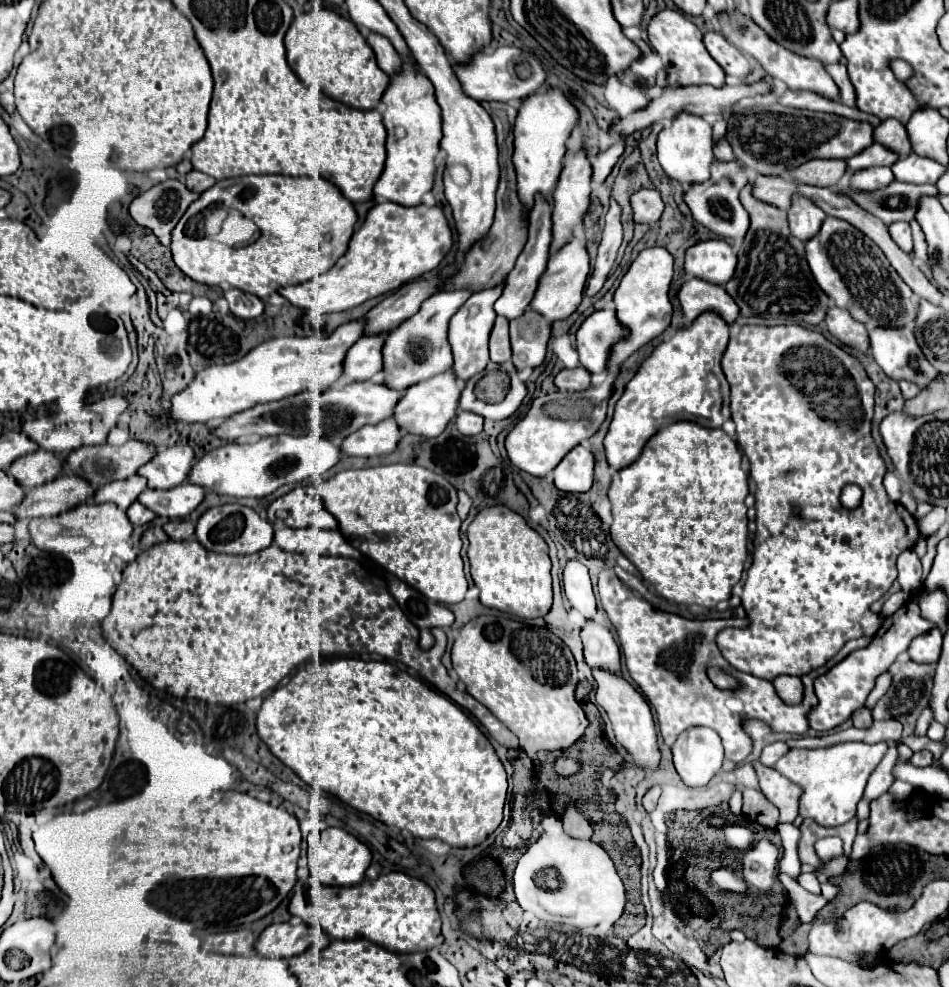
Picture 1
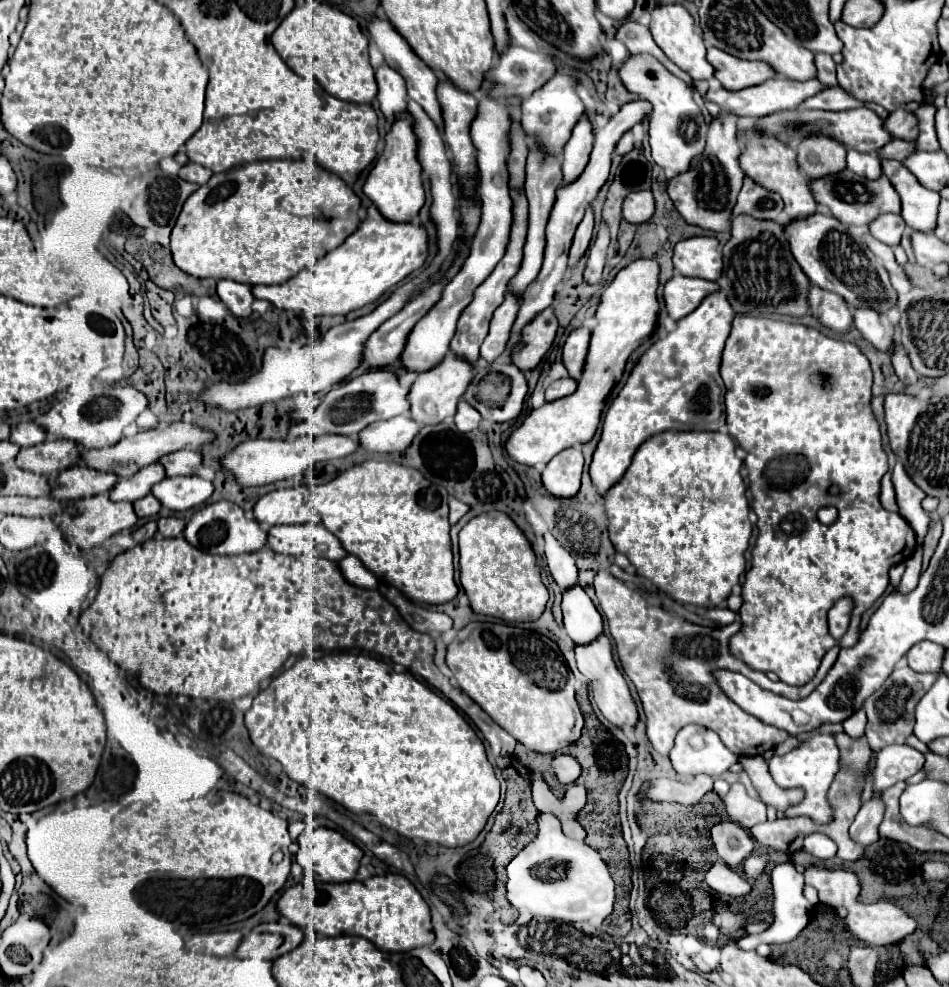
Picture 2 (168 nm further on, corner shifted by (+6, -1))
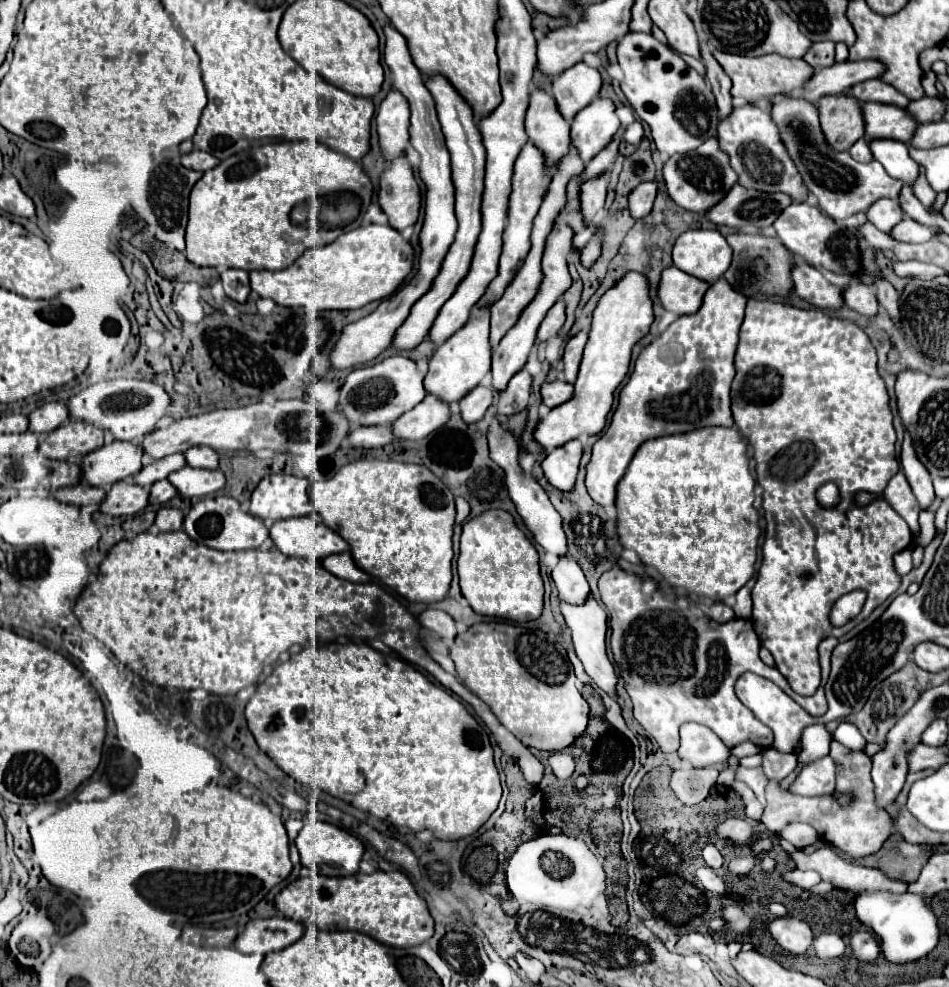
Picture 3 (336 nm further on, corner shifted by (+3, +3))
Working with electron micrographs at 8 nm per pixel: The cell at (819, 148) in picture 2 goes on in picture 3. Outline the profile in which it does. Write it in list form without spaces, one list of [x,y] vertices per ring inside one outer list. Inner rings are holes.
[[[849,94],[823,96],[819,100],[819,118],[825,138],[835,150],[849,150],[865,134],[861,102]]]

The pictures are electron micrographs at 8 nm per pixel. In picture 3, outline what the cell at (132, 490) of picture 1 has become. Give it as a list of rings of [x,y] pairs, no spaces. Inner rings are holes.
[[[171,454],[167,458],[161,458],[161,460],[155,460],[155,462],[149,462],[147,466],[141,468],[139,474],[133,476],[133,482],[139,484],[139,486],[153,486],[157,480],[163,480],[167,478],[171,472],[183,468],[187,462],[183,458],[183,454]]]

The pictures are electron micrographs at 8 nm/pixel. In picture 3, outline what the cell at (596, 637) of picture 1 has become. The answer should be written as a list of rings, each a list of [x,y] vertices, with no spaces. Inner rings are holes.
[[[559,556],[559,562],[553,568],[551,576],[553,576],[555,584],[557,584],[559,598],[563,598],[563,600],[567,600],[571,604],[583,602],[583,598],[591,592],[581,566],[571,556]]]

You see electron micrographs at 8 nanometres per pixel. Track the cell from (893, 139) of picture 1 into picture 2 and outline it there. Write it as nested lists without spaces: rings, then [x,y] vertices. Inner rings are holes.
[[[906,110],[892,112],[884,120],[884,130],[888,130],[888,134],[892,134],[892,138],[900,138],[900,140],[906,140],[906,142],[912,142],[918,134],[916,118],[914,118],[912,112],[906,112]]]

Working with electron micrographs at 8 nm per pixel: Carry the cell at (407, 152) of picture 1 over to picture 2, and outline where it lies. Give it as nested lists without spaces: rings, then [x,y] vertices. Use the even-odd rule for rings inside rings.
[[[400,112],[396,116],[390,134],[392,136],[386,136],[386,146],[366,178],[364,194],[376,204],[376,208],[384,214],[384,218],[392,222],[410,222],[424,206],[422,166],[418,160],[418,138],[414,134],[414,120],[410,112]]]

